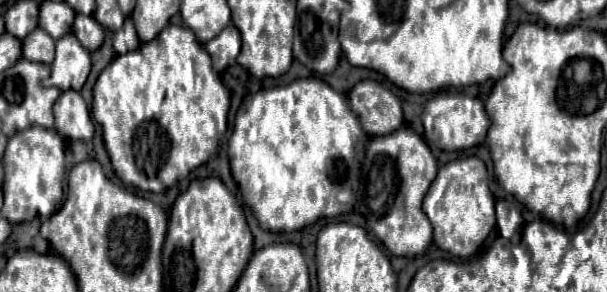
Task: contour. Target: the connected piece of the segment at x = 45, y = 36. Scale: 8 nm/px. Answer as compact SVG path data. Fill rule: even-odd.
M37 27L33 33L29 33L29 37L25 37L22 41L22 56L29 61L37 61L37 63L53 63L53 45L55 41L49 37L49 33L45 33L41 27Z

